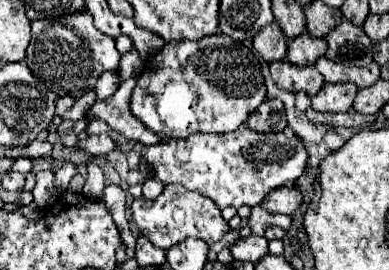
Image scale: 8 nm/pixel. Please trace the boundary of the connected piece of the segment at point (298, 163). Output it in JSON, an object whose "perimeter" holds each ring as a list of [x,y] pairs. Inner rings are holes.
{"perimeter":[[[242,124],[238,130],[224,134],[192,134],[186,140],[160,140],[154,146],[144,146],[140,158],[162,184],[182,184],[212,198],[220,208],[240,208],[244,204],[258,206],[268,192],[302,176],[308,154],[298,138],[288,138],[284,132],[252,132]]]}

